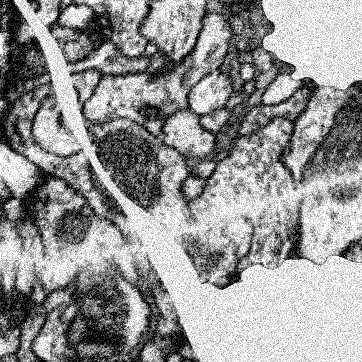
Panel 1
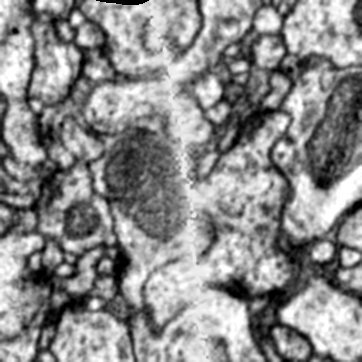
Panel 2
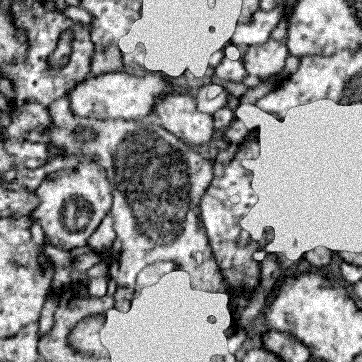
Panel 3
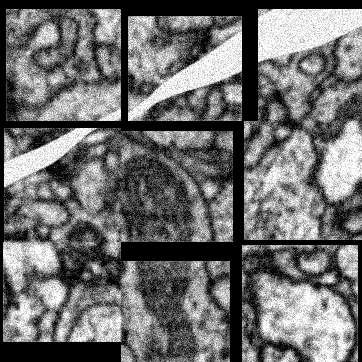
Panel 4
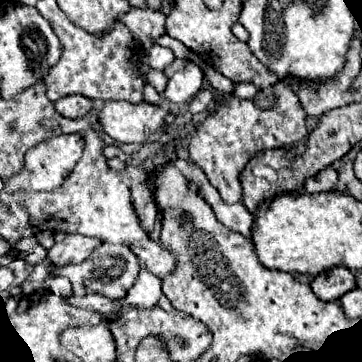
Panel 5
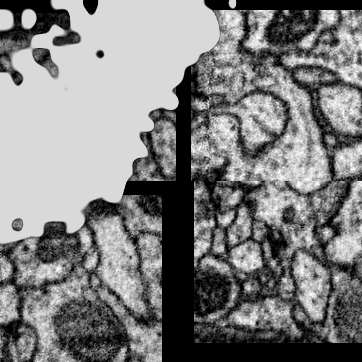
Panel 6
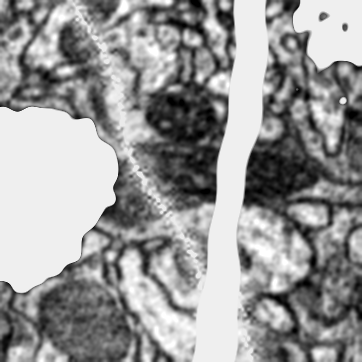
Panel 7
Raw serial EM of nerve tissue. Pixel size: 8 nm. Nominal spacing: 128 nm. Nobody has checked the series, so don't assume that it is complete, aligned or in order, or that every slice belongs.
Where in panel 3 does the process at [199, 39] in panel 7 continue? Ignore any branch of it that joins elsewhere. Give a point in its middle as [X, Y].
[231, 69]

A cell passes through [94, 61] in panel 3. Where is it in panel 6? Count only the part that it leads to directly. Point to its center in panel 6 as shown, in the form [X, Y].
[311, 79]

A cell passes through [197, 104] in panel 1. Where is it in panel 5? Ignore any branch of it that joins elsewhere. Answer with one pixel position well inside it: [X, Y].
[184, 86]

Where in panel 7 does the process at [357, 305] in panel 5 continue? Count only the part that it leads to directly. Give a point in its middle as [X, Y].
[324, 356]

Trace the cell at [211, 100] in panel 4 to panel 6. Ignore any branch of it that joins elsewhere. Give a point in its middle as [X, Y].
[220, 248]

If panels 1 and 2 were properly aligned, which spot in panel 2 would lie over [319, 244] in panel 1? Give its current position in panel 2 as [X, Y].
[292, 245]

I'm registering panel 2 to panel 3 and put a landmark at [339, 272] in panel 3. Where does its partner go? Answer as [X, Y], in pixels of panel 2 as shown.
[337, 263]

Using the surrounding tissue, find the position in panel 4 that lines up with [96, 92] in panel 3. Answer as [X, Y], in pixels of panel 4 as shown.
[99, 95]

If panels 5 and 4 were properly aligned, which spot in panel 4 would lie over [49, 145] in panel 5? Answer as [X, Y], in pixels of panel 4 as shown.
[80, 90]

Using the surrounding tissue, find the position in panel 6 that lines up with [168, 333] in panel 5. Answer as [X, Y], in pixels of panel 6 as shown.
[83, 325]

